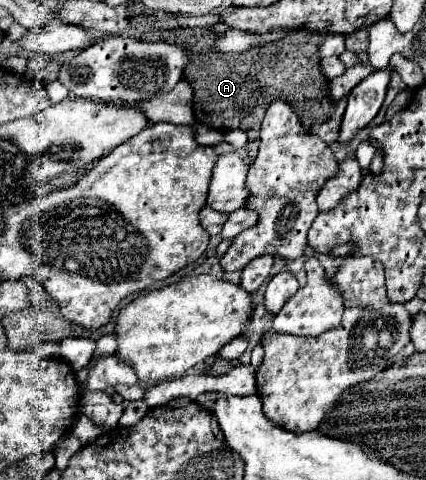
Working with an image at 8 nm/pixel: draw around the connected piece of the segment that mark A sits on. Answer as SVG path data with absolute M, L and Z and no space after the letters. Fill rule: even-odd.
M225 25L219 33L209 31L209 27L179 29L169 39L175 45L191 49L189 63L185 65L185 81L193 87L195 93L193 111L197 123L217 131L243 129L249 135L247 149L253 159L257 149L257 145L253 143L259 141L259 131L255 131L255 125L261 125L265 111L273 101L291 101L291 107L299 115L305 129L311 129L313 125L325 123L329 119L335 105L329 97L329 81L321 75L317 57L317 49L323 43L325 35L295 31L283 41L255 45L243 53L221 53L215 49L215 41L225 29Z

